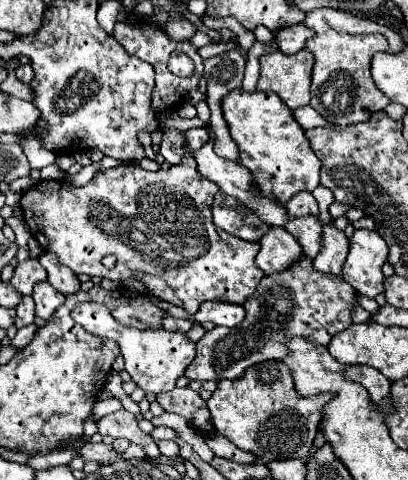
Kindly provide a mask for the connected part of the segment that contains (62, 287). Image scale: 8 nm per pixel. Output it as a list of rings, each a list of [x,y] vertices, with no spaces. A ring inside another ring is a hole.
[[[44,251],[40,257],[38,257],[40,265],[46,269],[48,273],[48,283],[60,291],[62,295],[70,295],[74,291],[80,289],[80,283],[78,283],[78,277],[74,275],[72,269],[68,269],[66,265],[62,265],[50,251]]]

